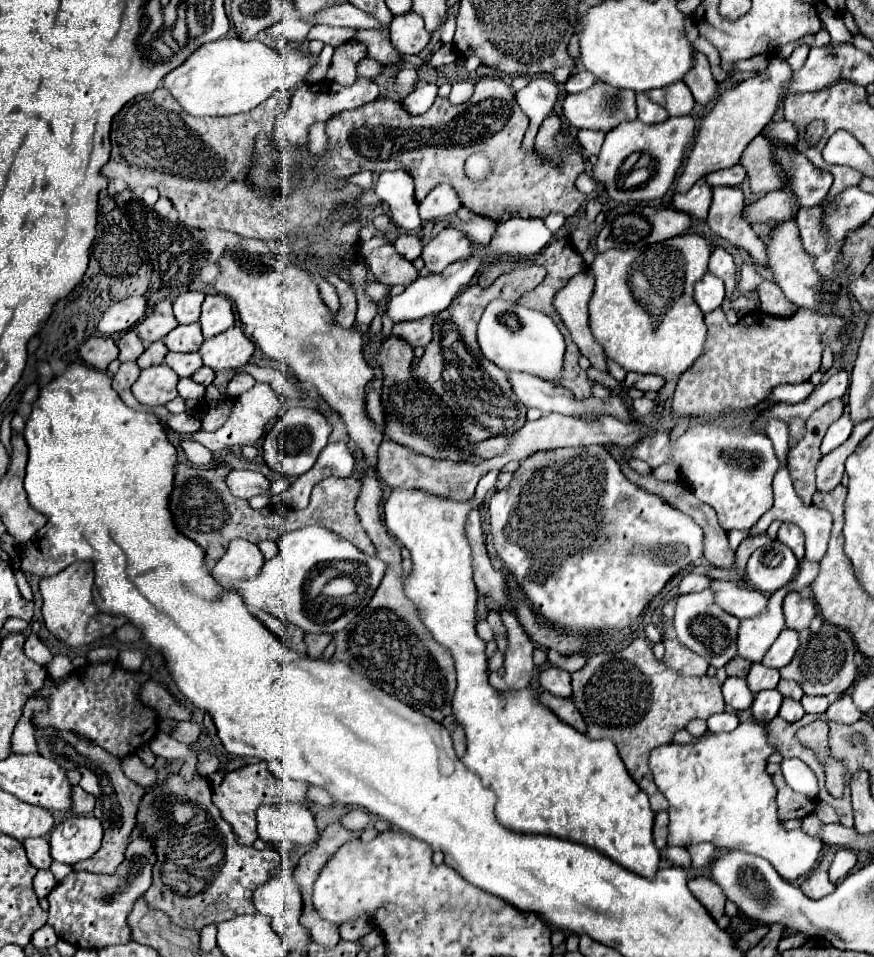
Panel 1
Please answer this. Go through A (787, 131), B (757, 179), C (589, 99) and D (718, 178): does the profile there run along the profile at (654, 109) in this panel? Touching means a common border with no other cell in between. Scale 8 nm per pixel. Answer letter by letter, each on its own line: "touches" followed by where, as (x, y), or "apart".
A: apart
B: apart
C: touches (636, 106)
D: apart

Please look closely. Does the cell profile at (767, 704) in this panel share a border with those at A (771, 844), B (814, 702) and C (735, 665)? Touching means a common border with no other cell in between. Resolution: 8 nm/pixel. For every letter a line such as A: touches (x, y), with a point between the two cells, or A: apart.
A: touches (757, 721)
B: apart
C: apart

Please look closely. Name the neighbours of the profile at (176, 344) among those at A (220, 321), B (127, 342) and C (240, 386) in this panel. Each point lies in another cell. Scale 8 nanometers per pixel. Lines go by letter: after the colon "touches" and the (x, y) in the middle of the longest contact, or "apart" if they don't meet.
A: touches (201, 329)
B: apart
C: apart

